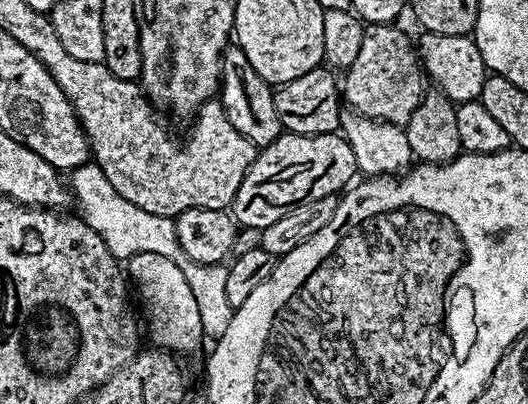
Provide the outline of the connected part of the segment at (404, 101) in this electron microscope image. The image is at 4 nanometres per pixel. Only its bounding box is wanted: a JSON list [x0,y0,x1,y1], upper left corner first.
[344,23,423,123]

